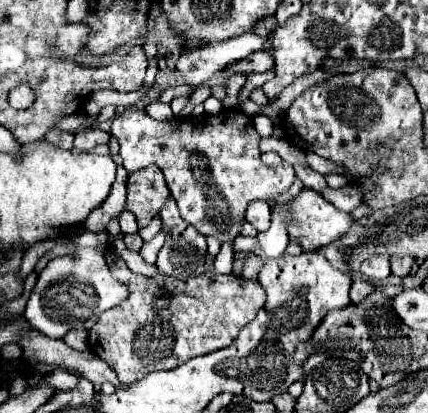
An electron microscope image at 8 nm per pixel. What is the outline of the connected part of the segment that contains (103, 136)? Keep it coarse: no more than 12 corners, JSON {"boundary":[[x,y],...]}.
{"boundary":[[87,128],[75,134],[75,148],[89,152],[109,144],[105,130]]}

